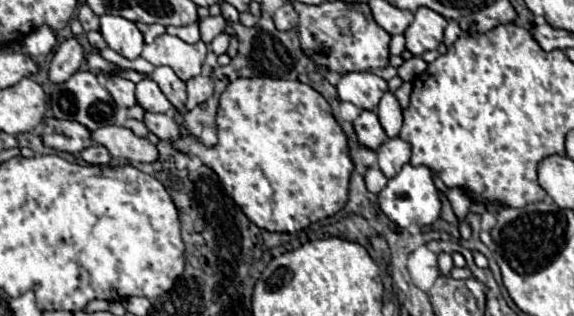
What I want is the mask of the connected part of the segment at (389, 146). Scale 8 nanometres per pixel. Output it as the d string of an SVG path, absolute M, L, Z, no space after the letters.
M400 137L388 139L382 143L376 151L378 155L378 167L384 173L384 177L394 177L408 161L410 161L410 145L402 141Z

